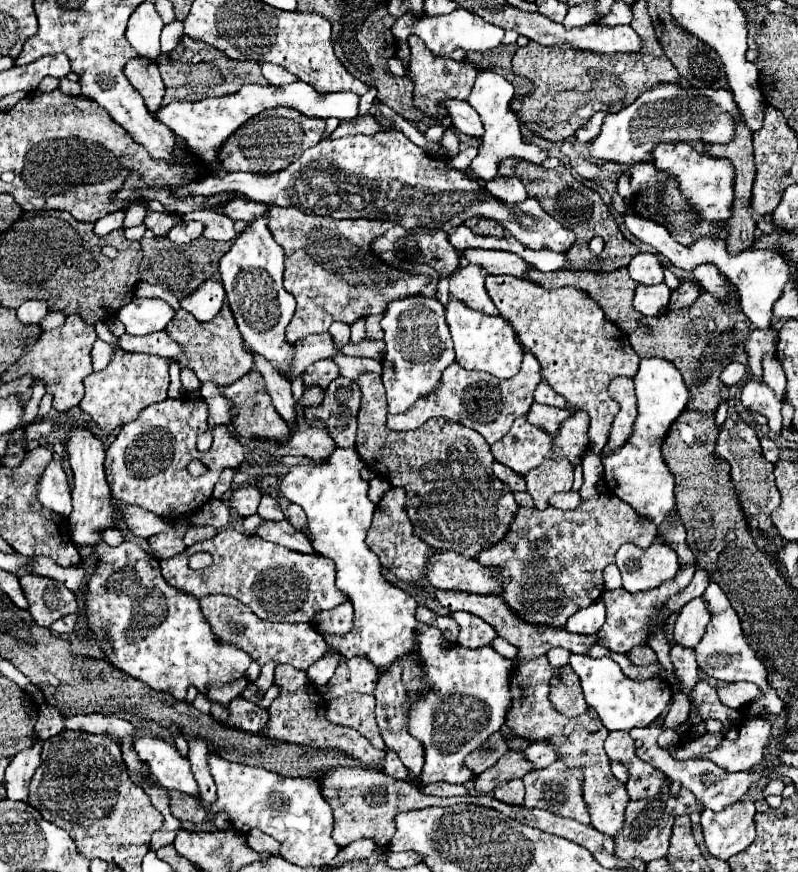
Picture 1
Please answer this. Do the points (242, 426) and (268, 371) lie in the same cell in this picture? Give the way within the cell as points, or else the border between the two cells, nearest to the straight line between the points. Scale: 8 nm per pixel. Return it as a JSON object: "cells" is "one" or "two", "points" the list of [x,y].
{"cells":"two","points":[[253,371],[259,372],[264,377],[277,413],[279,413],[280,418],[291,429]]}

